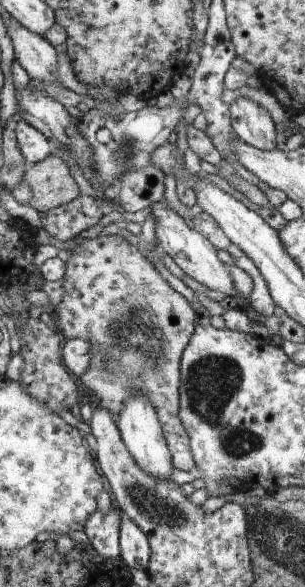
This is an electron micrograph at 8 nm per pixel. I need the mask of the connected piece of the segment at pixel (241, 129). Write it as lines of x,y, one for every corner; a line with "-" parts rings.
239,97
228,105
231,126
234,133
245,144
274,154
277,147
277,133
269,111
259,102

